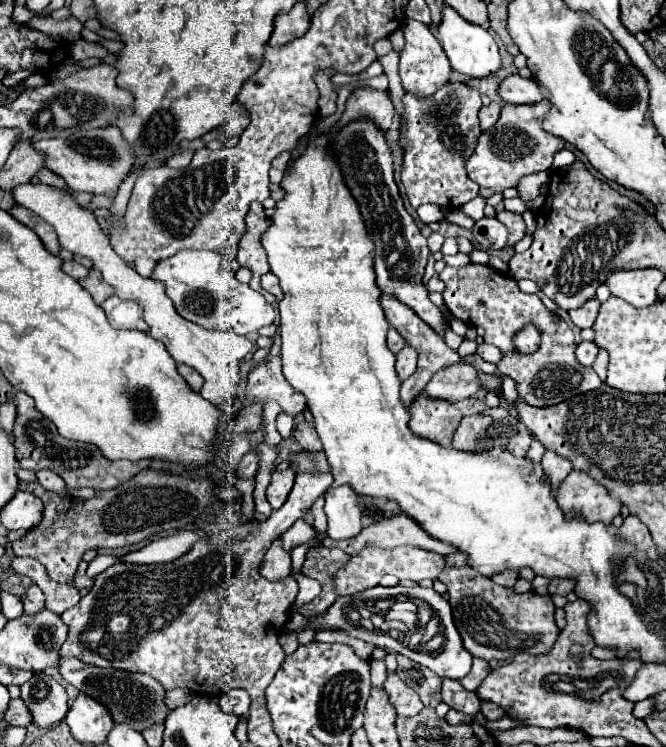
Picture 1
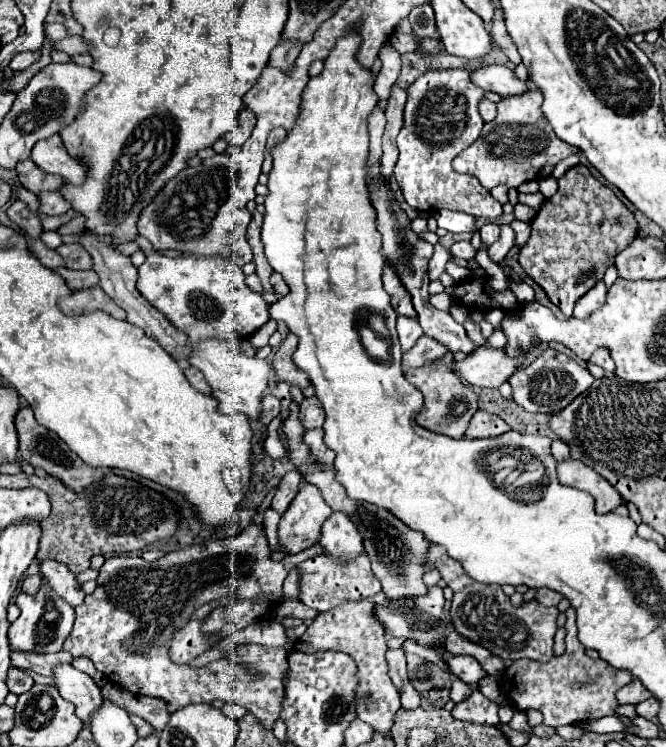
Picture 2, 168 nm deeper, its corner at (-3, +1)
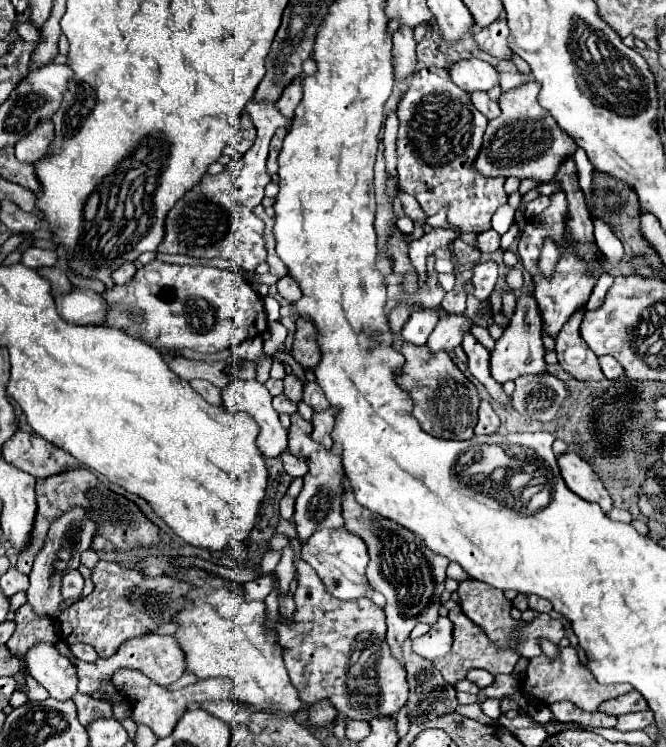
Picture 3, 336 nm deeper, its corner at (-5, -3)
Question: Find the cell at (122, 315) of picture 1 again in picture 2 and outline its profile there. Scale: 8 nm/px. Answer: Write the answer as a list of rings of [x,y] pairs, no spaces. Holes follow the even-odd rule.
[[[99,286],[91,288],[91,290],[79,290],[73,292],[71,296],[63,298],[59,302],[61,310],[67,314],[77,314],[77,312],[93,312],[93,310],[103,310],[107,314],[111,314],[117,320],[127,320],[125,310],[121,310]]]

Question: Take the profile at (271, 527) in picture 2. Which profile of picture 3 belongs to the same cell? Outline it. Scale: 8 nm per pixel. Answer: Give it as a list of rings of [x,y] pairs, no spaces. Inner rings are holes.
[[[291,540],[291,542],[295,550],[295,568],[299,572],[299,586],[293,594],[295,614],[291,622],[279,616],[275,626],[291,682],[299,690],[301,702],[313,704],[319,700],[329,700],[341,714],[355,720],[371,720],[375,716],[395,716],[399,708],[403,708],[407,702],[409,684],[407,684],[405,666],[395,660],[395,656],[391,654],[385,642],[385,630],[387,630],[385,612],[379,606],[375,606],[369,598],[359,598],[353,602],[341,602],[333,598],[319,582],[315,570],[311,570],[311,566],[299,558],[301,542],[299,540]]]

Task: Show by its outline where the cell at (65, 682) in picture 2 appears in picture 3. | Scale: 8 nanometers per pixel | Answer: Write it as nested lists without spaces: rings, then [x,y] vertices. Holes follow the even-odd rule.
[[[41,642],[23,656],[25,670],[49,692],[55,700],[69,700],[77,692],[75,666],[61,656],[53,644]]]

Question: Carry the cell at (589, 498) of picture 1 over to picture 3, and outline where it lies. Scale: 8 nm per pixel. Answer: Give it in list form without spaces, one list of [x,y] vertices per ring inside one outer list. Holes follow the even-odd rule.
[[[565,452],[557,456],[557,464],[561,468],[561,476],[571,492],[581,496],[587,502],[595,502],[601,506],[603,512],[609,512],[613,508],[613,500],[603,486],[599,474],[575,452]]]

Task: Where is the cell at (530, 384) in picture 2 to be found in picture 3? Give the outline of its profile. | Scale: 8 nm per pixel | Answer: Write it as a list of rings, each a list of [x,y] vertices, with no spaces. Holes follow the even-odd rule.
[[[549,372],[539,376],[519,376],[515,380],[511,406],[523,416],[539,422],[551,422],[565,398],[565,384]]]

